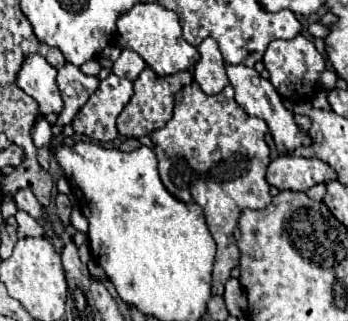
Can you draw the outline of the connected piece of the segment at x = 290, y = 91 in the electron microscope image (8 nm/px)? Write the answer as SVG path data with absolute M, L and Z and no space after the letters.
M297 35L291 41L283 41L283 39L271 41L263 55L263 63L265 69L269 71L269 81L273 83L277 93L291 103L311 101L317 95L317 91L321 91L321 73L325 71L325 59L315 49L313 41L309 41L303 35Z

